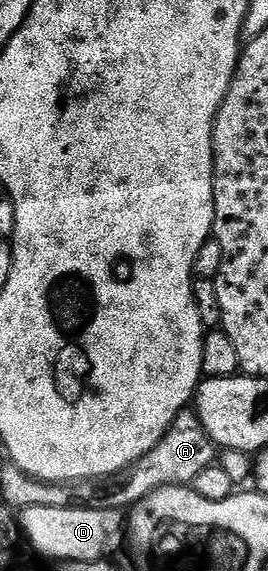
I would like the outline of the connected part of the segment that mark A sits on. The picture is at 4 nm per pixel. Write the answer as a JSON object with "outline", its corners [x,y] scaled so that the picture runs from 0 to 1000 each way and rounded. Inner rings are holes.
{"outline":[[[720,713],[675,715],[657,725],[631,753],[597,767],[597,774],[552,795],[537,795],[507,811],[489,813],[455,827],[437,827],[429,834],[381,837],[362,842],[321,862],[325,877],[343,879],[358,890],[437,890],[444,893],[481,893],[515,877],[534,876],[552,865],[578,862],[586,855],[612,851],[720,849],[724,839],[776,823],[776,816],[802,811],[806,779],[787,771],[784,762],[761,753],[746,739],[739,723]]]}

